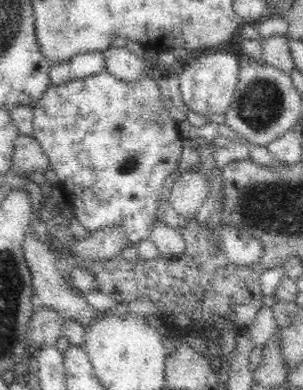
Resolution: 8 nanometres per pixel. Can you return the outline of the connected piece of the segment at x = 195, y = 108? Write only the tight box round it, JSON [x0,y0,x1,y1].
[180,53,240,118]

